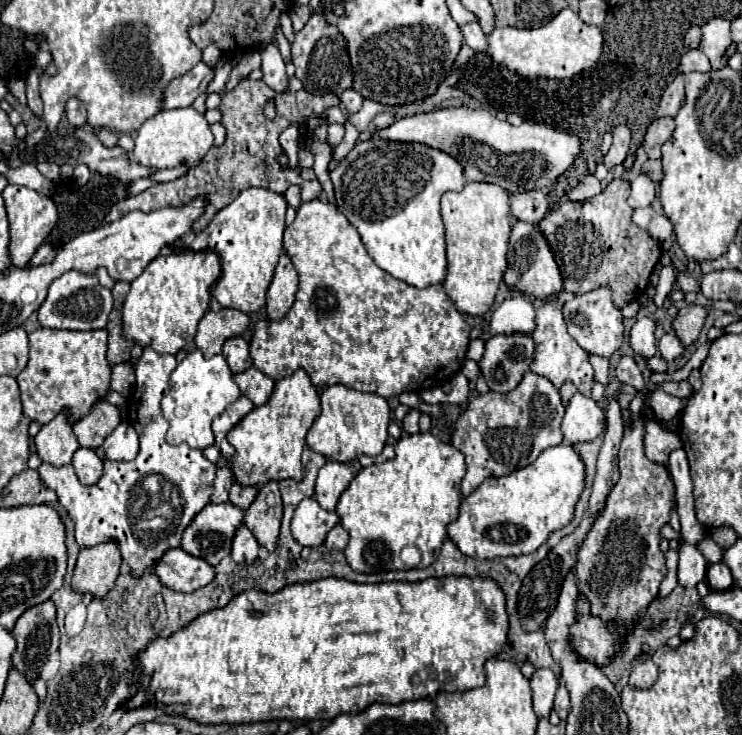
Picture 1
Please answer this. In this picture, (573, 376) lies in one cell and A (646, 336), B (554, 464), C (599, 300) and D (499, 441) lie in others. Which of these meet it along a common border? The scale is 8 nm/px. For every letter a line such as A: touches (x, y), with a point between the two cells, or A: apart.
A: apart
B: apart
C: touches (570, 334)
D: touches (546, 377)

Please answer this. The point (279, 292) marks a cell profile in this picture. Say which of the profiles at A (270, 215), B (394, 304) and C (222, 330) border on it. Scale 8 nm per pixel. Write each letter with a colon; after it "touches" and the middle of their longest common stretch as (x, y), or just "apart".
A: touches (271, 279)
B: touches (296, 290)
C: apart

